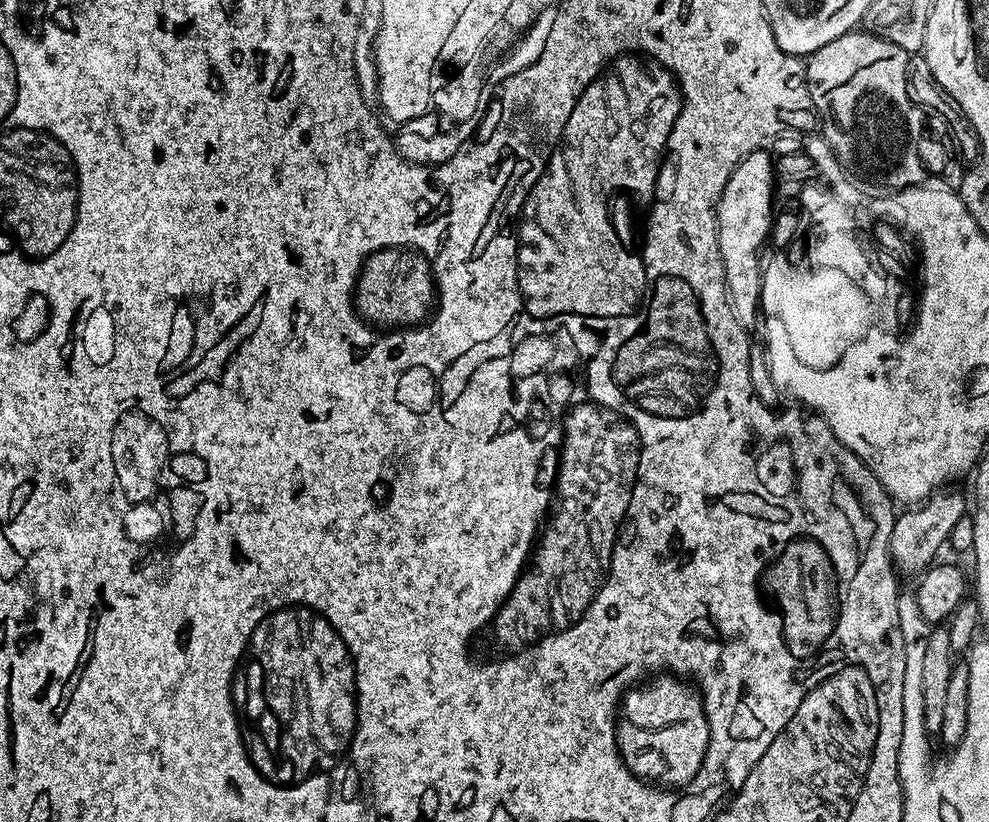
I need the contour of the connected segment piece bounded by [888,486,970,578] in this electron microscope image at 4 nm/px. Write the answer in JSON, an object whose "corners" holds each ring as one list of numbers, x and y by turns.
{"corners":[[948,486,938,492,933,492,927,500,909,507,907,510,901,511,897,515,894,522,894,530,890,534,890,546,888,547,888,554,892,558,893,569,901,577,913,576,913,578,919,577,921,573,932,567,936,556,940,552,940,547,945,547,948,544,948,536,954,530,954,526,958,526,958,518,962,518,969,511,970,504,960,492,955,492,955,487]]}

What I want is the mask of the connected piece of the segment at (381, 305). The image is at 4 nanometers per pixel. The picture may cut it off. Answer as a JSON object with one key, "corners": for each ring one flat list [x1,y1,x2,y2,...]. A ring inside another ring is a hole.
{"corners":[[381,248,379,252,372,253,362,265,354,289,354,307,361,317,371,318,377,325,388,324,380,326,416,326,429,319,437,292,432,265,421,253]]}

